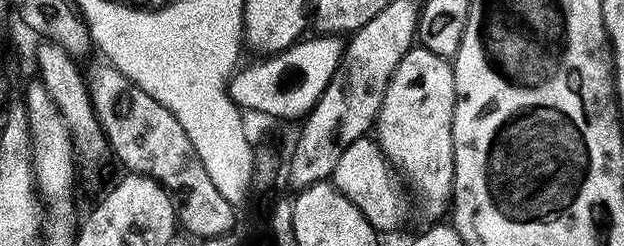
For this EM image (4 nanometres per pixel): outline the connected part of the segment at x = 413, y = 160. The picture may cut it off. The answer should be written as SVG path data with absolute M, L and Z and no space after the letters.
M416 45L412 50L402 57L398 69L392 75L390 85L386 89L386 97L382 101L380 115L374 124L374 135L380 144L380 150L383 151L388 162L398 172L399 178L406 184L407 190L414 196L414 203L420 206L420 211L425 215L428 221L436 221L441 218L440 215L449 210L452 201L452 182L454 181L454 141L452 140L452 118L454 117L454 105L456 104L456 86L454 85L454 73L452 72L452 63L443 55L435 55L425 49L425 47Z

